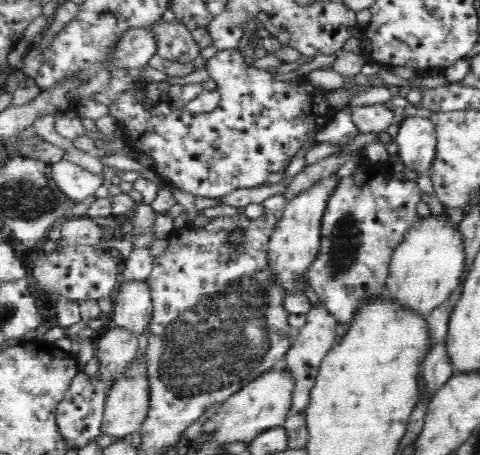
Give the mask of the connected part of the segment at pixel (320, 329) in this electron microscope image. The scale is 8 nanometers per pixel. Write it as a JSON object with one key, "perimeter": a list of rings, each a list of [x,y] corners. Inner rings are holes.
{"perimeter":[[[321,305],[306,313],[306,323],[299,329],[297,339],[289,347],[282,362],[294,380],[290,413],[305,411],[310,403],[310,390],[315,384],[320,364],[329,350],[335,346],[338,322]]]}

